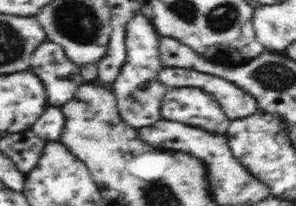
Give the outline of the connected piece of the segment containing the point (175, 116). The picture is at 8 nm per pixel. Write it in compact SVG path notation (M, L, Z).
M178 87L165 95L161 119L197 125L204 131L226 134L231 120L209 93L197 87Z

